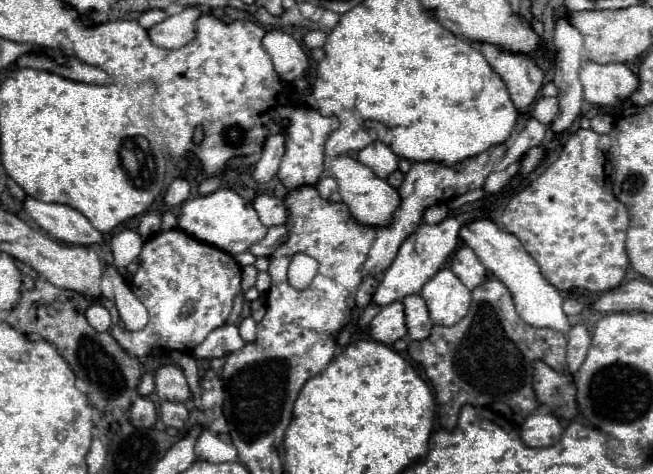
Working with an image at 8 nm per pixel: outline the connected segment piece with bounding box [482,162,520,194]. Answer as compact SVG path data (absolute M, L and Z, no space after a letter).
M518 162L516 164L512 164L512 166L508 166L506 170L502 170L502 172L492 172L490 176L488 176L488 180L484 182L484 186L482 186L482 190L486 192L486 194L496 194L496 192L500 192L506 184L508 184L508 180L518 172Z

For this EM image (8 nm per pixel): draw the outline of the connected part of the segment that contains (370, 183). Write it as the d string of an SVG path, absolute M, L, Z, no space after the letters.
M350 156L334 158L334 162L330 166L330 174L338 182L338 192L344 200L344 204L350 208L352 216L360 224L368 224L368 226L390 224L394 210L400 206L400 196L388 182L382 182L368 166L360 164L356 158L350 158Z

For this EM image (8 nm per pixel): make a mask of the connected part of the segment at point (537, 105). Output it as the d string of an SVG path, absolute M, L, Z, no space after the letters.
M538 98L534 102L534 110L532 110L532 116L542 122L542 124L550 124L554 120L558 112L558 98Z

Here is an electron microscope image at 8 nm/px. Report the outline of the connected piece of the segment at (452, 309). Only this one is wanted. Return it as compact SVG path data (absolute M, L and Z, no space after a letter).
M442 268L434 278L430 278L422 286L420 296L428 306L432 322L440 326L452 326L460 322L472 302L472 292L456 274L452 274L450 268Z

